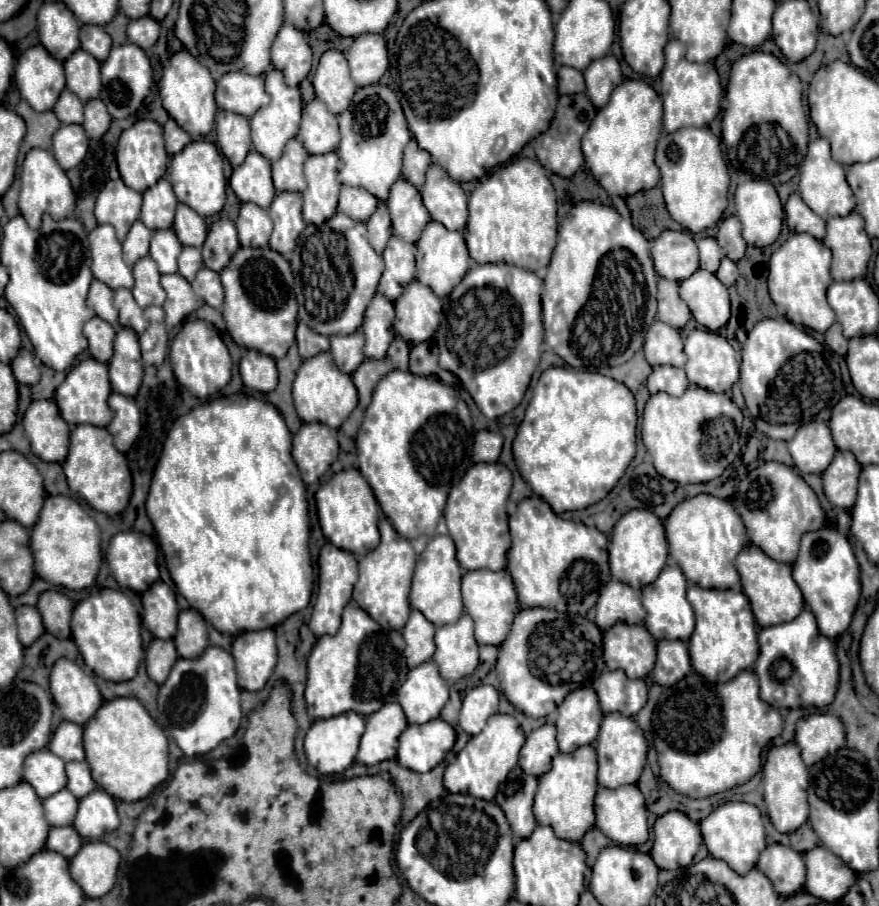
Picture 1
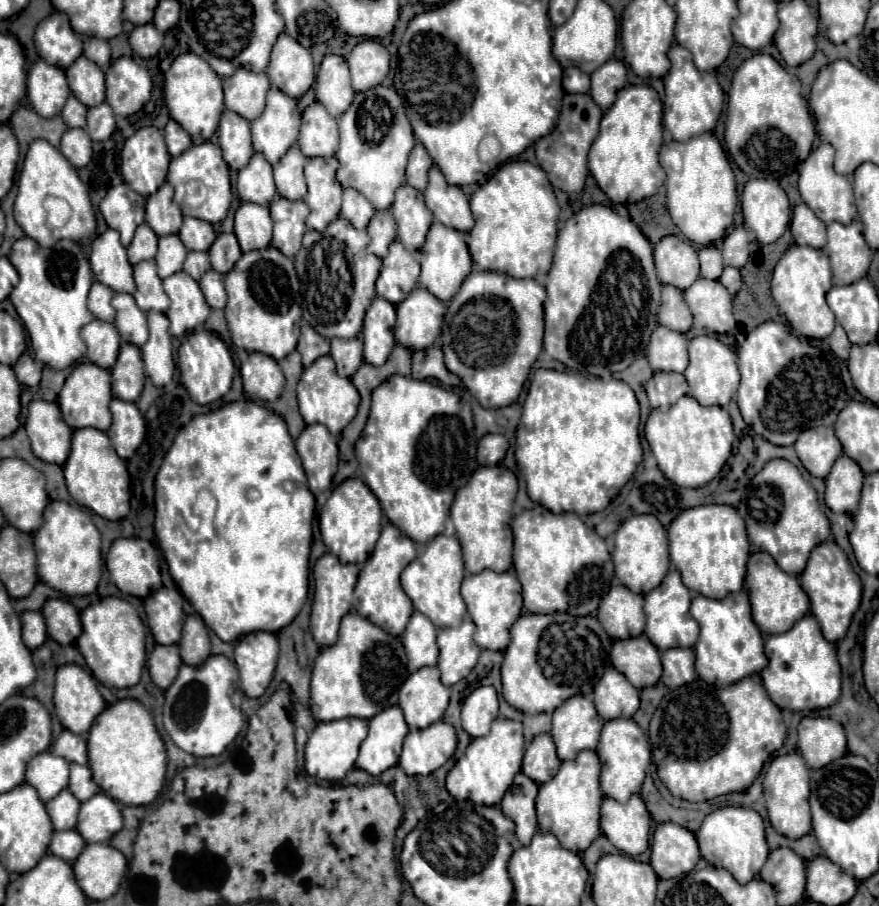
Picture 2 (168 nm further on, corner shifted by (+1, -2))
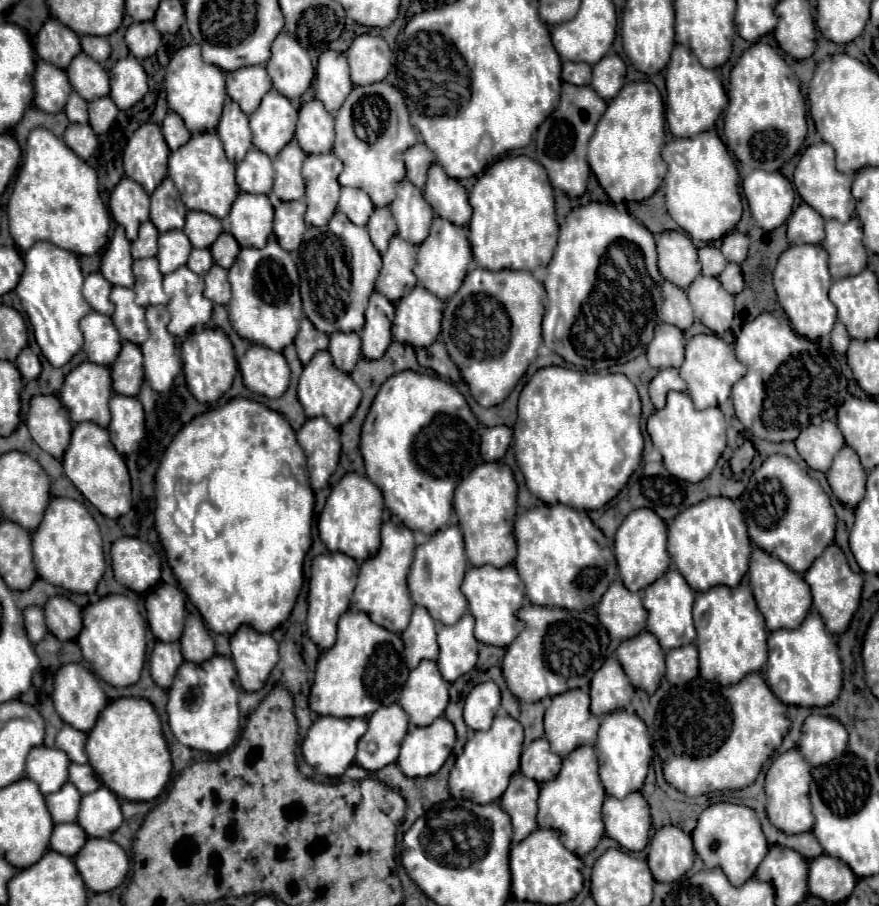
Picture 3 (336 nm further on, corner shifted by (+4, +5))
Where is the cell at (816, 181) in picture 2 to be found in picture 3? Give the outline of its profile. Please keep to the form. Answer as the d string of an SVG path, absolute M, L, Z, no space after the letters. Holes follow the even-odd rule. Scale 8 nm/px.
M818 142L818 144L812 144L808 146L804 152L802 152L802 158L796 166L796 172L794 172L794 186L798 190L798 194L802 196L802 200L806 204L810 204L816 212L822 214L822 218L830 220L850 220L852 212L854 212L854 200L852 200L852 194L850 194L850 186L852 186L852 176L850 174L844 174L844 172L838 172L836 166L834 166L834 148L826 142Z

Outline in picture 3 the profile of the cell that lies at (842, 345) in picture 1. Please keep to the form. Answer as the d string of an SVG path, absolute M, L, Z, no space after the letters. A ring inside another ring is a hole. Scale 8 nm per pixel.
M836 322L832 328L832 348L838 354L844 354L848 344L850 344L850 334L846 332L846 326L842 322Z

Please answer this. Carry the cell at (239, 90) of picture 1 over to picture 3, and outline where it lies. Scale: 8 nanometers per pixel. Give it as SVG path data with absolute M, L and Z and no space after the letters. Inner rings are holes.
M246 66L226 74L226 92L246 114L258 108L270 86L270 76L264 66Z

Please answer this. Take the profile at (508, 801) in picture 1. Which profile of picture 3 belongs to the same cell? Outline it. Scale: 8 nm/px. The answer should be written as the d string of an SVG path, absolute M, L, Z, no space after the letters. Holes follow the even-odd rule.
M514 772L508 790L500 798L500 806L508 812L514 826L514 842L524 840L532 830L536 830L536 798L538 782Z

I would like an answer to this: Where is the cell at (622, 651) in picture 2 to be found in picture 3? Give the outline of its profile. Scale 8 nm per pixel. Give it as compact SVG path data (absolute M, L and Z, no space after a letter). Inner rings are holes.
M650 632L624 640L616 648L616 658L636 688L654 692L664 676L664 650Z

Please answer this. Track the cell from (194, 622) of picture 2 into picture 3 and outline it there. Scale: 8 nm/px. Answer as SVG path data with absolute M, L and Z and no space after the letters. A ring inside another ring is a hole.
M190 614L186 618L186 628L182 632L180 644L182 644L182 656L188 662L202 664L204 660L214 656L214 642L208 634L204 620L198 614Z

